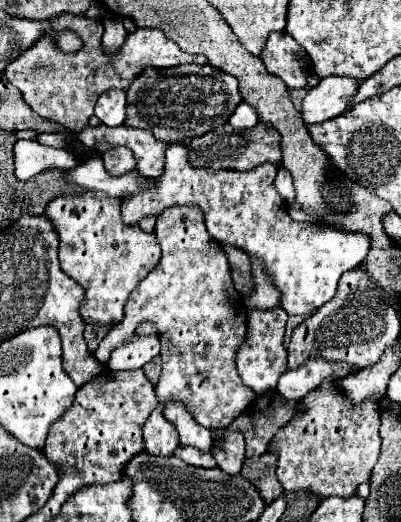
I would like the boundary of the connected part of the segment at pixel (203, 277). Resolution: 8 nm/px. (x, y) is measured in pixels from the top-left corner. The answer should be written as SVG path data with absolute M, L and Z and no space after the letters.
M196 206L166 210L162 218L156 220L154 232L162 248L160 262L130 294L122 322L104 336L94 356L106 364L110 354L136 332L136 326L146 320L156 324L162 374L154 390L160 404L144 424L144 448L150 454L172 456L180 440L174 424L164 416L164 408L170 400L182 402L194 420L208 430L230 426L254 400L252 390L240 382L234 364L236 346L246 334L248 310L234 288L226 254L222 246L208 236L204 218Z

